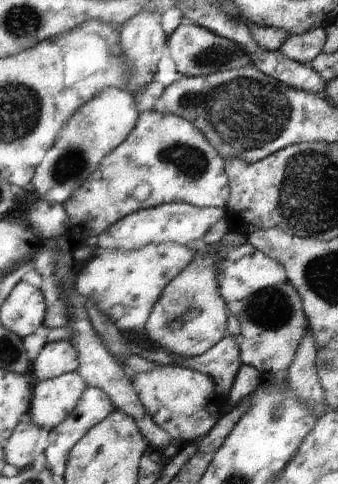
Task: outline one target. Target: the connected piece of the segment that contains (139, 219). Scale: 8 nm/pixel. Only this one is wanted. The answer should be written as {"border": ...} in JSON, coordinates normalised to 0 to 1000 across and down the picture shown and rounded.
{"border":[[[544,417],[479,421],[388,440],[349,455],[290,488],[287,508],[322,519],[396,519],[447,502],[524,502],[550,510],[553,504],[598,494],[624,467],[654,450],[669,450],[669,442],[666,430],[580,428]]]}

